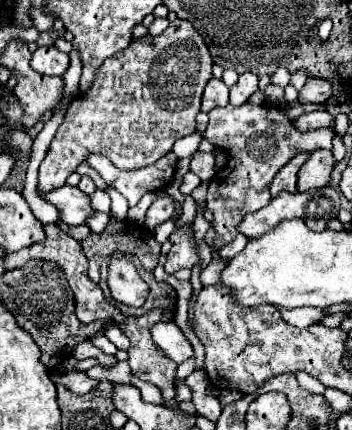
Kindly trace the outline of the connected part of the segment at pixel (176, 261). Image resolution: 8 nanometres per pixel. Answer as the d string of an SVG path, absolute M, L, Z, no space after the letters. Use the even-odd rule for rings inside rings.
M185 224L173 230L173 234L169 236L173 248L167 254L167 262L165 262L165 270L169 274L181 270L181 268L191 268L199 258L197 258L197 250L195 250L195 238L193 238L193 226Z

